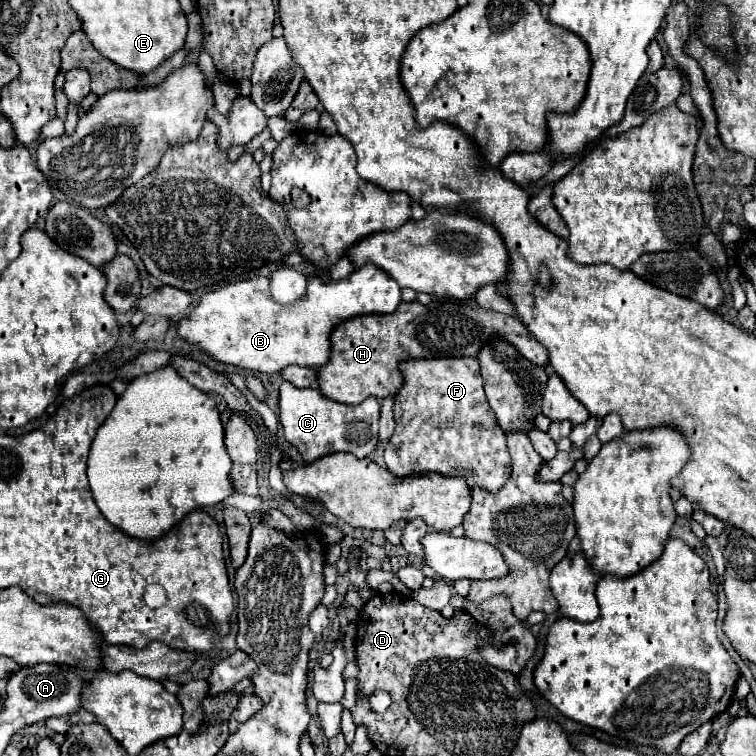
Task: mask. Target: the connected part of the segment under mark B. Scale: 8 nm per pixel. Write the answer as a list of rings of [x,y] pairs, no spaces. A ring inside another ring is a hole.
[[[363,265],[347,279],[323,283],[311,279],[303,301],[279,305],[267,291],[267,277],[251,277],[207,291],[189,315],[177,321],[177,335],[197,345],[211,359],[255,373],[279,373],[287,365],[319,369],[329,359],[329,333],[347,317],[363,313],[393,313],[401,303],[397,281],[375,265]]]

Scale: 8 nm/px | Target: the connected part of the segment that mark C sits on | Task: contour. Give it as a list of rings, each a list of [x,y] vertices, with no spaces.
[[[283,383],[279,387],[279,421],[287,443],[301,453],[305,463],[339,451],[369,457],[379,443],[379,401],[375,397],[367,397],[361,405],[351,407],[323,397],[313,387],[299,389],[291,383]]]

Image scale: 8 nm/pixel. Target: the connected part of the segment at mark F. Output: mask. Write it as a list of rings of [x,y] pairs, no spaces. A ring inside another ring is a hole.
[[[439,357],[439,359],[409,359],[399,363],[403,371],[403,387],[395,395],[395,433],[385,449],[387,469],[397,477],[411,473],[437,471],[441,475],[459,475],[469,487],[479,485],[487,491],[499,491],[511,473],[511,459],[507,455],[505,433],[499,427],[495,413],[487,403],[483,379],[479,375],[479,361],[475,357]]]

